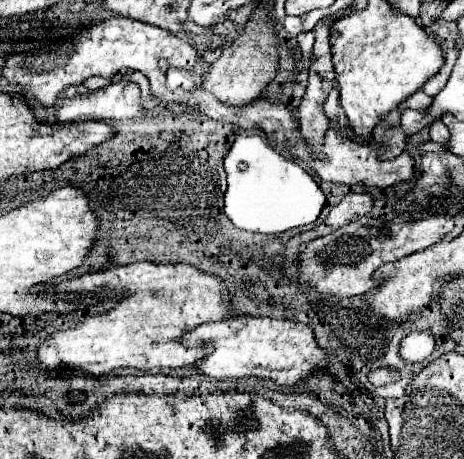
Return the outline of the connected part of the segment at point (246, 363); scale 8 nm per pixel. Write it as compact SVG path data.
M239 316L223 322L207 322L187 332L181 344L187 348L195 348L195 344L203 344L209 348L209 354L193 368L213 380L257 376L269 378L279 386L293 388L295 384L299 384L301 378L309 376L317 368L327 366L327 356L317 346L311 328L291 320Z

